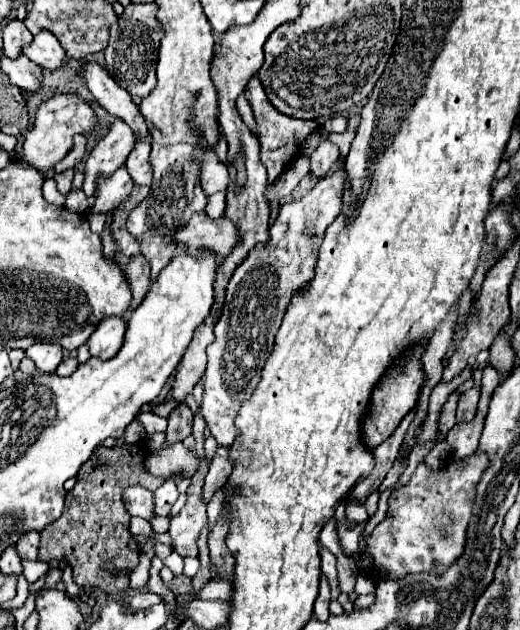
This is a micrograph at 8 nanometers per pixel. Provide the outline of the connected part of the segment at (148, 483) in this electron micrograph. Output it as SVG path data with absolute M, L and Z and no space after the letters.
M143 441L125 447L97 447L93 457L81 467L77 475L77 483L73 491L67 493L63 515L53 523L47 525L41 533L39 545L39 561L65 561L73 567L73 581L79 587L99 587L111 595L123 595L129 589L129 573L105 575L101 569L103 561L111 561L117 571L121 569L135 569L139 563L139 553L127 549L129 541L129 513L125 511L121 493L131 485L141 485L149 491L155 491L157 485L163 485L165 479L151 477L145 471L145 457L149 449Z

